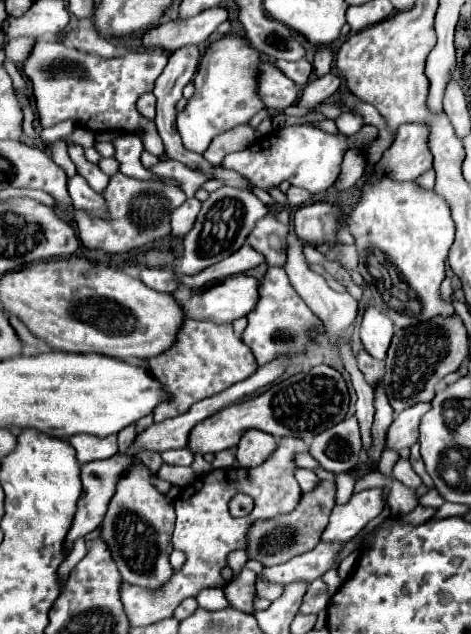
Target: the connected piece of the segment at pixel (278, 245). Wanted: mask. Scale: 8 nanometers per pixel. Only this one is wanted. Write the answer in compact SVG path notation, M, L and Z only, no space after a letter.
M273 213L265 215L257 221L255 229L249 233L247 243L265 255L269 265L281 265L285 261L285 235L289 233L289 225L283 225L275 219Z

